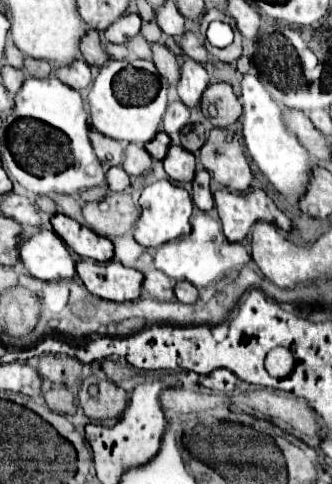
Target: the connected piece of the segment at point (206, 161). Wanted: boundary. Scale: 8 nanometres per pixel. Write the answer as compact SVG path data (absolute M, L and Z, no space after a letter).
M229 128L211 130L201 148L201 164L215 182L233 192L247 192L251 188L251 170L243 154L243 146Z

